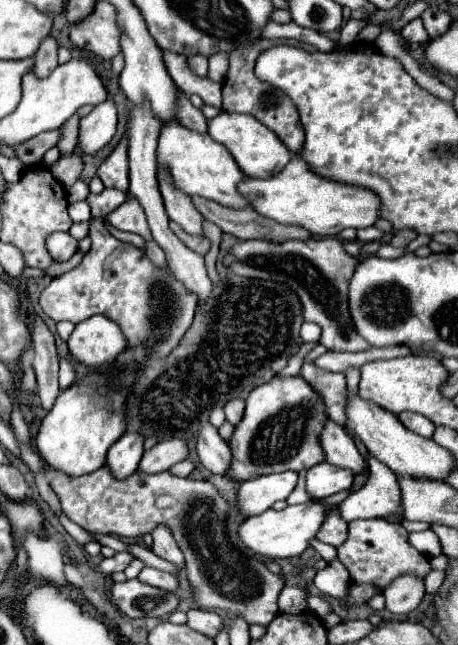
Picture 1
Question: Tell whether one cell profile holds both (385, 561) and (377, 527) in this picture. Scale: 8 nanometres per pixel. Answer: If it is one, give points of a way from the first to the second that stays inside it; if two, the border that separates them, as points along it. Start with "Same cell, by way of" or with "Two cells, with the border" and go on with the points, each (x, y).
Same cell, by way of (387, 553)

